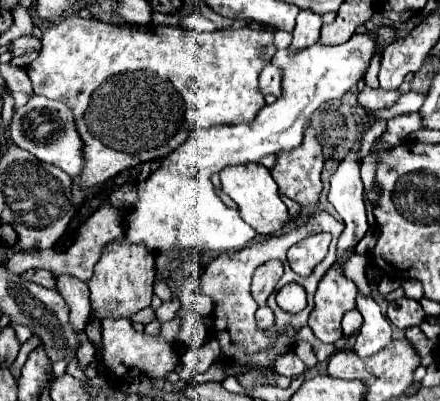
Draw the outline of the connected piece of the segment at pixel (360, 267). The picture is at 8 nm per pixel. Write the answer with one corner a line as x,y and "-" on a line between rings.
354,253
342,266
342,272
356,284
358,291
365,296
371,296
371,288
365,276
365,269
370,261
370,255

